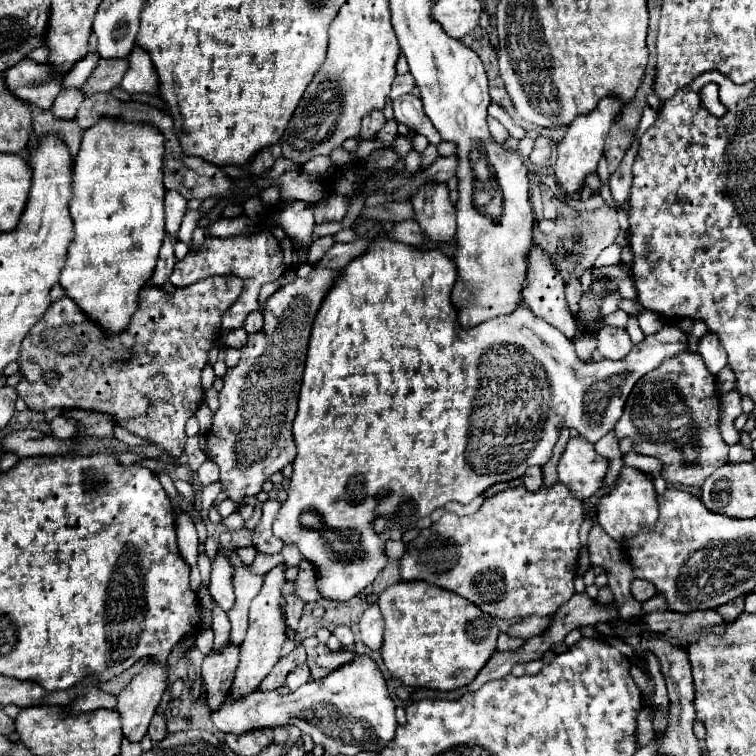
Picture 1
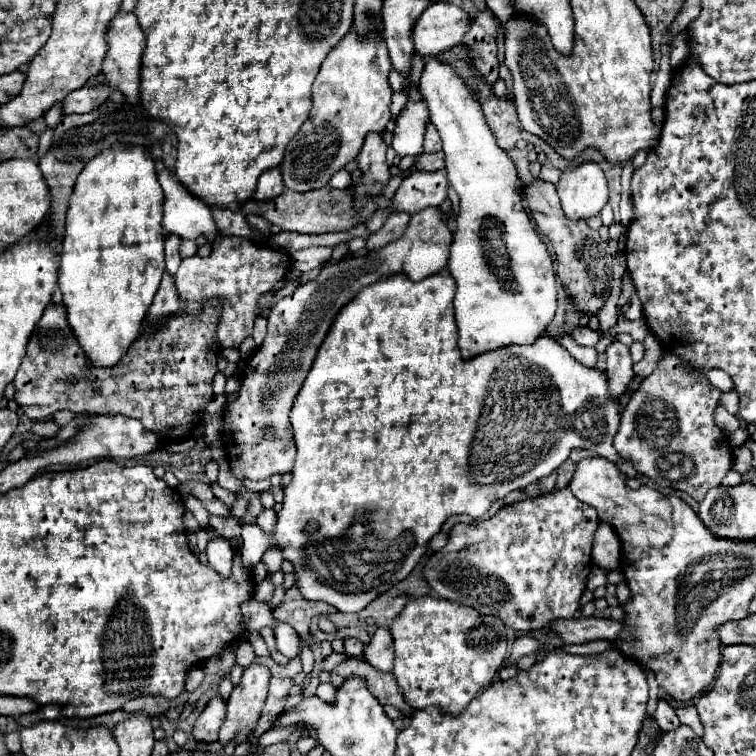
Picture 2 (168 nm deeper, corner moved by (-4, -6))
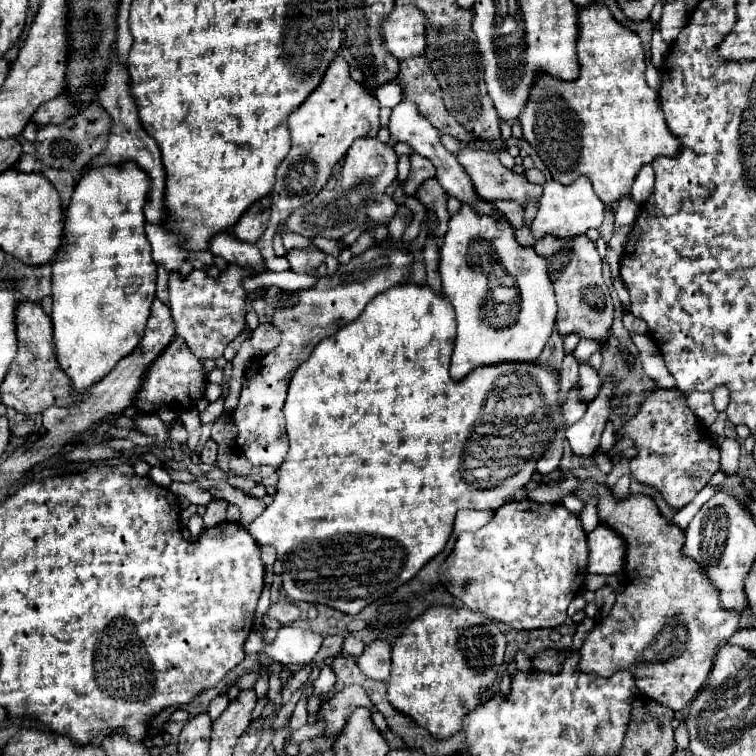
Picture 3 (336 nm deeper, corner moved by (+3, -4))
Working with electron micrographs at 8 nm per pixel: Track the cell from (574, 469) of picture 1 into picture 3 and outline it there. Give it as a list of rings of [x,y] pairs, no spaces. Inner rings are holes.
[[[581,480],[575,488],[575,496],[585,504],[597,502],[599,518],[611,530],[615,530],[627,546],[627,586],[623,592],[617,592],[613,614],[609,612],[609,616],[585,638],[579,650],[579,668],[599,676],[611,676],[615,670],[627,668],[633,672],[639,692],[651,696],[655,702],[671,710],[683,710],[701,692],[711,672],[717,648],[721,648],[725,640],[729,640],[729,636],[739,628],[739,614],[719,606],[719,590],[711,584],[707,570],[701,568],[693,558],[683,556],[685,530],[675,526],[671,520],[665,520],[651,496],[627,494],[625,498],[617,498],[607,484],[599,484],[595,480]]]

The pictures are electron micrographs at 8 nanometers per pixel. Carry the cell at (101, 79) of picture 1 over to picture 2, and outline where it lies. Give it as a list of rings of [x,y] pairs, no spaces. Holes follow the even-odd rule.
[[[104,74],[90,78],[86,86],[70,92],[64,100],[62,100],[62,112],[64,114],[86,114],[98,106],[102,106],[102,102],[108,100],[110,94],[110,86],[104,78]]]

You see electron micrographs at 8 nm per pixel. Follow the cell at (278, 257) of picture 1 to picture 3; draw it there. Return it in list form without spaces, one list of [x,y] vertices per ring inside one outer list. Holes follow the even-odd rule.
[[[227,264],[225,270],[217,278],[199,276],[189,272],[181,276],[179,270],[171,272],[169,278],[169,308],[175,320],[175,332],[185,338],[189,348],[199,358],[219,358],[223,356],[225,346],[237,338],[245,328],[245,306],[247,306],[247,290],[243,282],[247,278],[257,276],[257,272],[249,266]]]

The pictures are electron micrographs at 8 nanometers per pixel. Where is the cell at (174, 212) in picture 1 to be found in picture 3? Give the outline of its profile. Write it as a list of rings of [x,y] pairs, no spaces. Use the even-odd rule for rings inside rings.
[[[165,266],[157,268],[157,298],[163,300],[167,304],[167,288],[169,288],[169,272],[165,270]]]

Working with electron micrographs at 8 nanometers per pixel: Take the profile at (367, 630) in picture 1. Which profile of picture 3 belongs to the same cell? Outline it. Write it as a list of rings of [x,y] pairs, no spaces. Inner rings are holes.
[[[373,640],[365,646],[357,664],[365,676],[387,682],[391,672],[391,644],[387,640]]]

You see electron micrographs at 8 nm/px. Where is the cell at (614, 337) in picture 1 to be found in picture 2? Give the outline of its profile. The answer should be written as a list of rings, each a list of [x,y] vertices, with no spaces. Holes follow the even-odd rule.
[[[614,342],[606,350],[606,376],[608,376],[608,390],[610,398],[618,400],[630,384],[630,378],[634,378],[632,372],[632,360],[630,360],[630,350],[622,342]]]

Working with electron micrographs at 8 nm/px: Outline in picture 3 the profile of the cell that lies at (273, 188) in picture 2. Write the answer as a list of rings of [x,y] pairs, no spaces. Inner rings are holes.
[[[263,196],[255,204],[251,204],[249,210],[235,224],[233,234],[239,240],[245,240],[245,242],[255,244],[257,238],[265,232],[265,228],[269,224],[269,208],[271,208],[271,198],[269,196]]]

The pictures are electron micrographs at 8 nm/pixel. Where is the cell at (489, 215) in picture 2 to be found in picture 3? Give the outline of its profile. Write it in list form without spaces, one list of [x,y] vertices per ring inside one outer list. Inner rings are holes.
[[[461,204],[459,212],[451,216],[449,220],[449,230],[441,242],[439,248],[439,274],[443,280],[443,292],[449,298],[449,302],[453,304],[453,310],[457,314],[457,340],[455,340],[455,350],[453,350],[453,358],[451,358],[451,378],[453,380],[461,380],[467,372],[471,372],[473,368],[479,368],[481,364],[497,364],[497,362],[511,362],[511,360],[537,360],[545,342],[551,336],[553,324],[555,324],[555,314],[557,314],[557,304],[555,304],[555,294],[553,294],[553,284],[547,276],[547,260],[543,260],[541,256],[535,254],[535,250],[531,246],[521,246],[517,242],[515,236],[515,226],[505,218],[505,214],[497,208],[495,214],[477,214],[477,210],[471,204]]]

